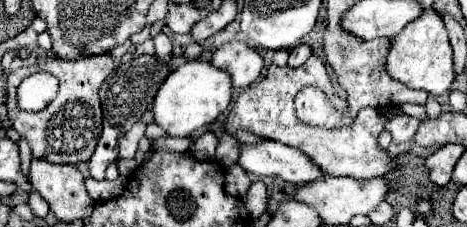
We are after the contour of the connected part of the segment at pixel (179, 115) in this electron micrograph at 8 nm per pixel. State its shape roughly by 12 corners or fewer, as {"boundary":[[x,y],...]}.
{"boundary":[[210,62],[178,66],[154,100],[154,122],[176,138],[212,124],[232,84]]}

